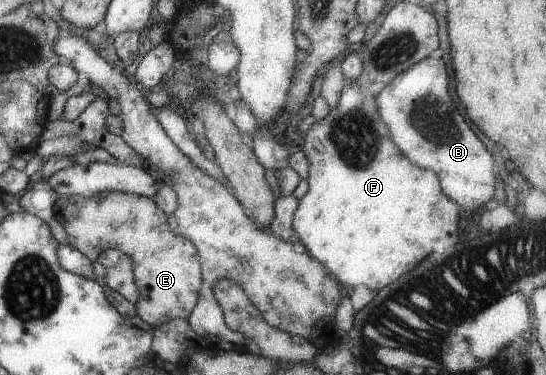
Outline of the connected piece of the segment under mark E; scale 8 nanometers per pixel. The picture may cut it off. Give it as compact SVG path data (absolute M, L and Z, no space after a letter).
M99 192L89 198L75 194L57 198L52 208L55 210L55 219L65 231L69 245L86 256L91 263L97 260L100 252L107 249L121 250L129 256L139 292L139 298L134 304L134 314L139 315L141 320L156 327L168 320L186 319L189 316L201 288L201 258L189 238L171 232L167 215L150 198L125 192Z

